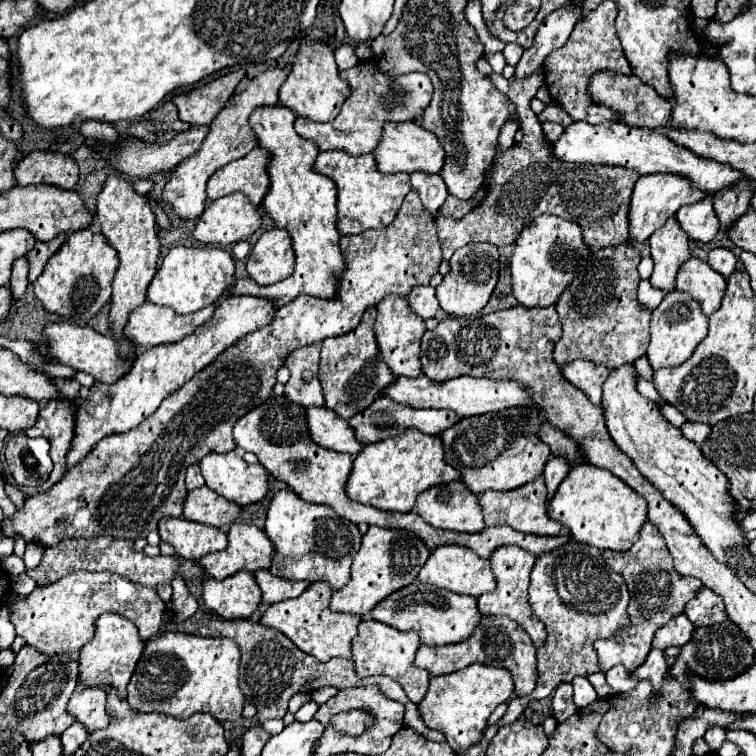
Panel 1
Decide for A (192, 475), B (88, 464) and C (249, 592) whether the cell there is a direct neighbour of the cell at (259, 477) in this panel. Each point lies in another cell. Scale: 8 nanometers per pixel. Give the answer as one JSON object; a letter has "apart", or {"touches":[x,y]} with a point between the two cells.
{"A":{"touches":[201,473]},"B":{"touches":[216,451]},"C":"apart"}

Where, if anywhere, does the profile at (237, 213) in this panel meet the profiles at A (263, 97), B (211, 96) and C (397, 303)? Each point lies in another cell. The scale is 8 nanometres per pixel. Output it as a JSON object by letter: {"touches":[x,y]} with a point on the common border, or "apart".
{"A":{"touches":[203,210]},"B":"apart","C":"apart"}

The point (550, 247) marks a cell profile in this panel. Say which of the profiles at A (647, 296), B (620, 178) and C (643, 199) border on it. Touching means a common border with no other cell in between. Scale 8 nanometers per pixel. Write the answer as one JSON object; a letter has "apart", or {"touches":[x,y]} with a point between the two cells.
{"A":"apart","B":{"touches":[563,219]},"C":"apart"}

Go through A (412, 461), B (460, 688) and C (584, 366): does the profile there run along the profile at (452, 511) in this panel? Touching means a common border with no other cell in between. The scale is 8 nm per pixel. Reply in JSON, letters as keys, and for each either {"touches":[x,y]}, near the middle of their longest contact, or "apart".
{"A":{"touches":[432,487]},"B":"apart","C":"apart"}

